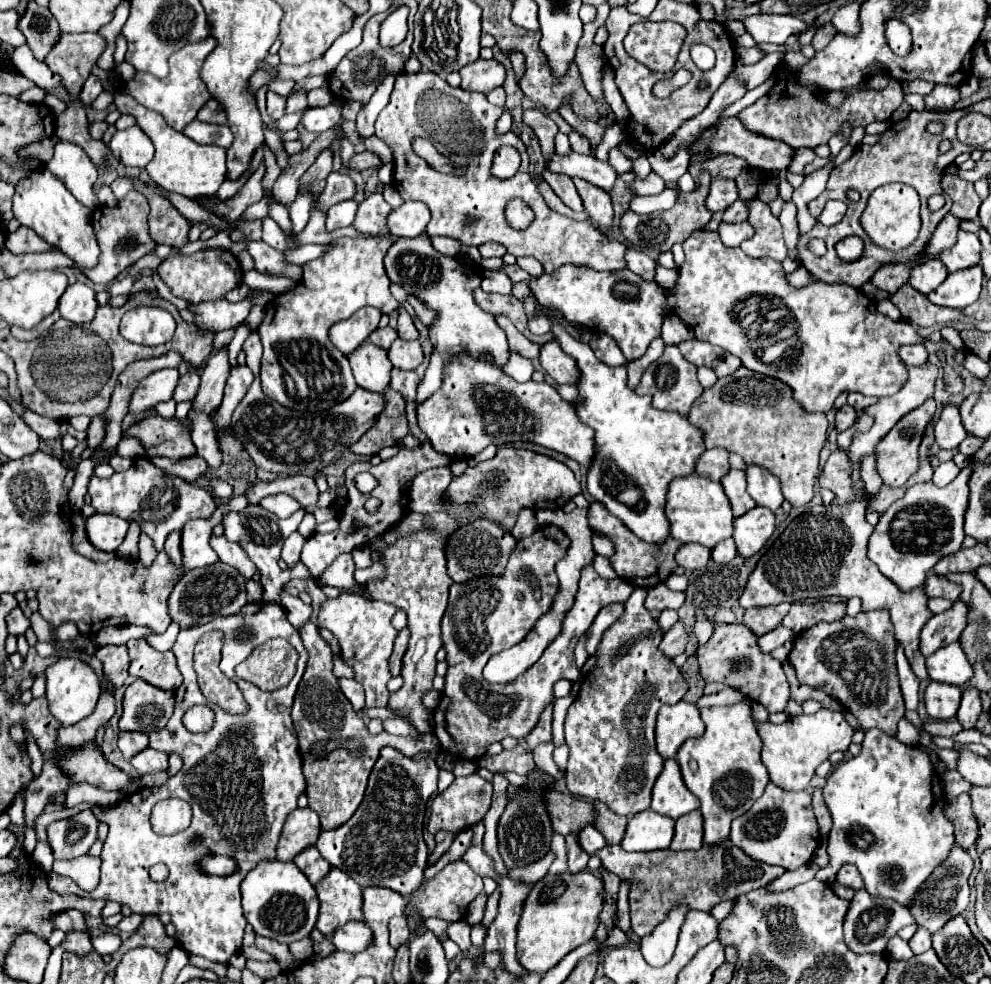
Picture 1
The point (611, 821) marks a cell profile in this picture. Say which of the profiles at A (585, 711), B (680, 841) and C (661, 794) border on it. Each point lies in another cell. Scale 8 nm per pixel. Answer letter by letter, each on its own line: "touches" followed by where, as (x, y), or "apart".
A: touches (609, 808)
B: apart
C: apart

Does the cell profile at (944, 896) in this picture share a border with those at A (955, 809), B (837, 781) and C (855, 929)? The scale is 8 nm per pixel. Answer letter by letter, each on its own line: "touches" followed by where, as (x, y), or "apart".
A: touches (961, 845)
B: touches (930, 873)
C: touches (910, 913)

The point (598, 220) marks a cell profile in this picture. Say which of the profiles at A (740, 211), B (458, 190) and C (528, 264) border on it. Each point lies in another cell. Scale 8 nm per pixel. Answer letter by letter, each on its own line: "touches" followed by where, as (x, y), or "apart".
A: apart
B: touches (599, 229)
C: apart

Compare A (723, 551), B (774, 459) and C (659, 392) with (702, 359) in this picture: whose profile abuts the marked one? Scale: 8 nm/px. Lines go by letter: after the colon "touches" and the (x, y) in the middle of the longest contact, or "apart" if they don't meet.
A: apart
B: touches (730, 373)
C: touches (685, 357)

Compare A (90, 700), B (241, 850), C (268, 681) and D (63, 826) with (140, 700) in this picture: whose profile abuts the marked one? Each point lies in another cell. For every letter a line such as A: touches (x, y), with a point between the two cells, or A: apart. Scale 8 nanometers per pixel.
A: apart
B: touches (169, 718)
C: apart
D: apart

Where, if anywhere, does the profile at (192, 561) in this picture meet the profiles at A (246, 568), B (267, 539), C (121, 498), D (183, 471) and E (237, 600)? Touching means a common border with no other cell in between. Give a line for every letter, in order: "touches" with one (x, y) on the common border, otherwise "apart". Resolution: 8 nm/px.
A: touches (213, 549)
B: touches (233, 511)
C: touches (199, 517)
D: apart
E: touches (201, 566)

